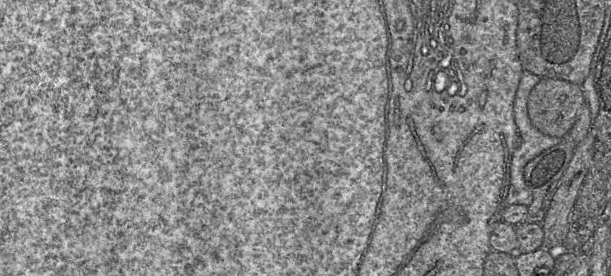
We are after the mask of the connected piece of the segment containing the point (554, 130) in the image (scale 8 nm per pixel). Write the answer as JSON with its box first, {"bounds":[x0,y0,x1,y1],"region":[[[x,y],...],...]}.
{"bounds":[528,78,584,138],"region":[[[541,78],[529,93],[528,116],[542,134],[562,138],[572,128],[584,104],[581,85]]]}

